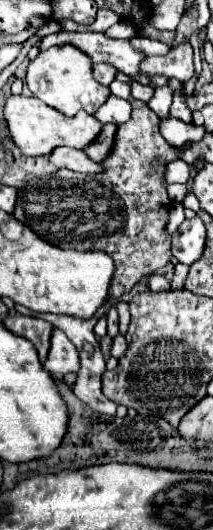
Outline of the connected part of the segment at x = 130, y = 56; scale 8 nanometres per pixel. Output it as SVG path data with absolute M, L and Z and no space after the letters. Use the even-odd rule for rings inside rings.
M59 32L49 34L39 40L39 50L47 50L51 46L73 44L81 52L85 52L91 62L107 62L127 76L135 76L141 84L149 84L147 76L139 76L139 62L143 56L129 46L127 40L113 40L105 34L97 32Z

